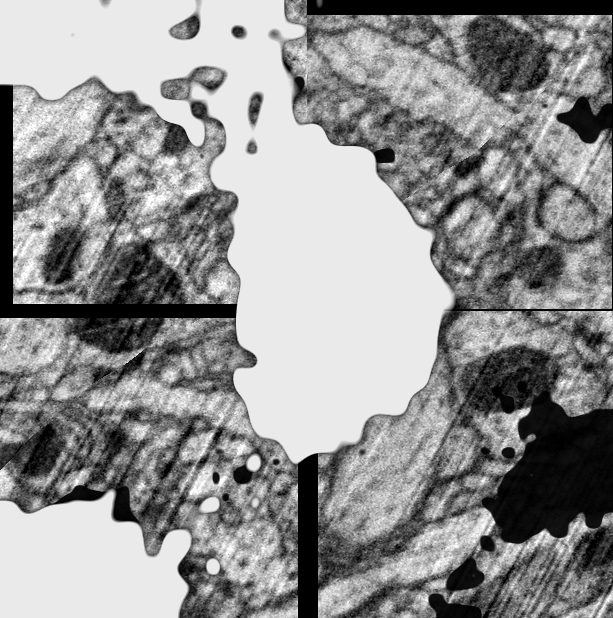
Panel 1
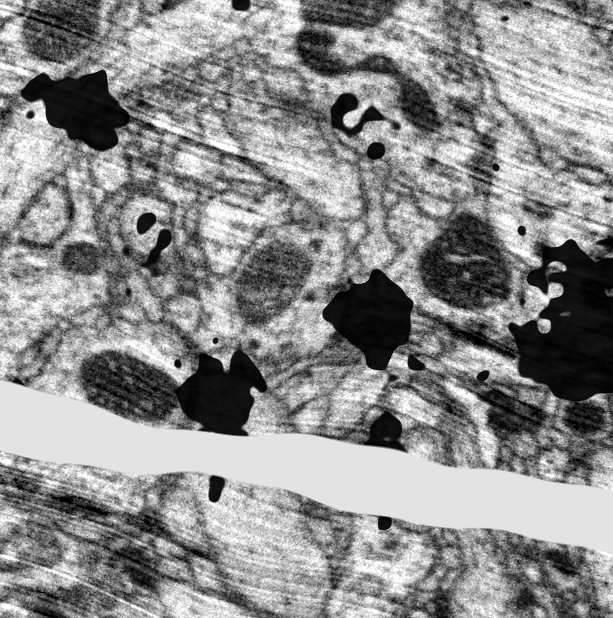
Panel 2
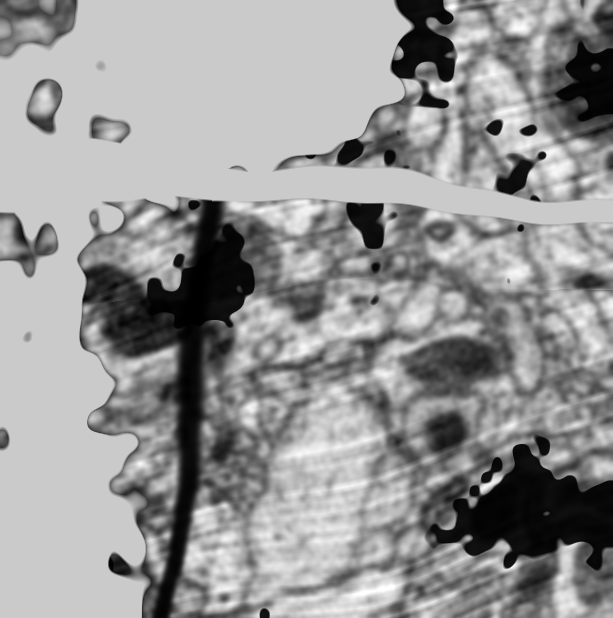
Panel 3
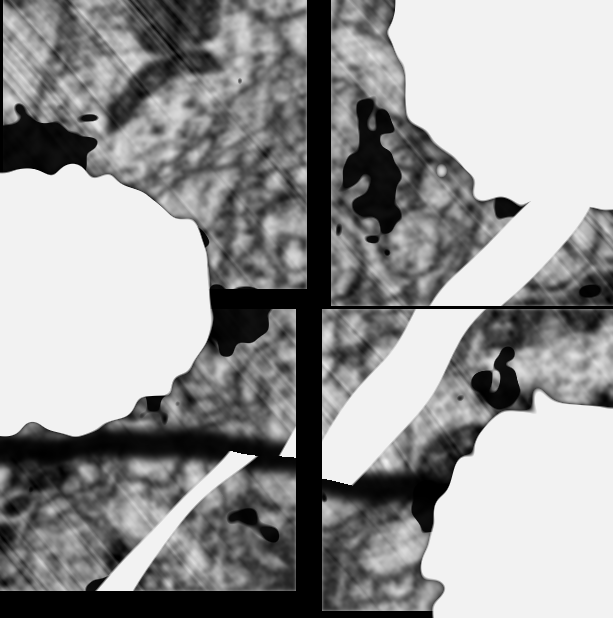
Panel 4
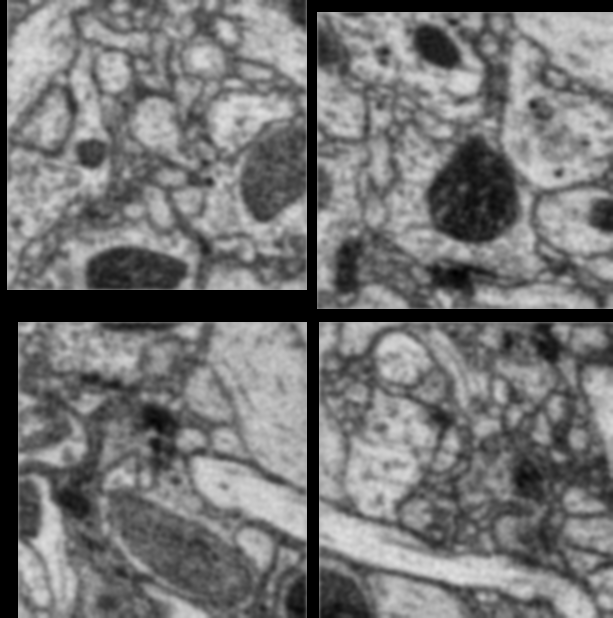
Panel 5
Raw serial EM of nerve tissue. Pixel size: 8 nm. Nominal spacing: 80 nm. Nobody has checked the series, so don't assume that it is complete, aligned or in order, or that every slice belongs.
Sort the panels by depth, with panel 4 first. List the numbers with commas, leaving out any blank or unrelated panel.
4, 1, 2, 5, 3

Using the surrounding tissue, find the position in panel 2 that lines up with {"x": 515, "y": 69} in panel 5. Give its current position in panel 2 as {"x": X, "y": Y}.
{"x": 503, "y": 145}

